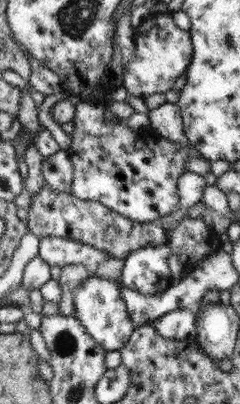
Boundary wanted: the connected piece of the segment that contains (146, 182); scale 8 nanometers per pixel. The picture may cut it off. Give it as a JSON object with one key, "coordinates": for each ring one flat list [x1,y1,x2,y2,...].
{"coordinates":[[82,102,75,106,72,144,67,150,71,156,74,171,70,193,80,197,80,200,100,202,103,207,134,222,159,223,162,217,170,215,180,204,178,179,187,171,185,164,192,156,182,144,160,136,150,126,134,132,128,127,126,121,116,124,106,120,105,108,106,105,101,102,99,104]]}

